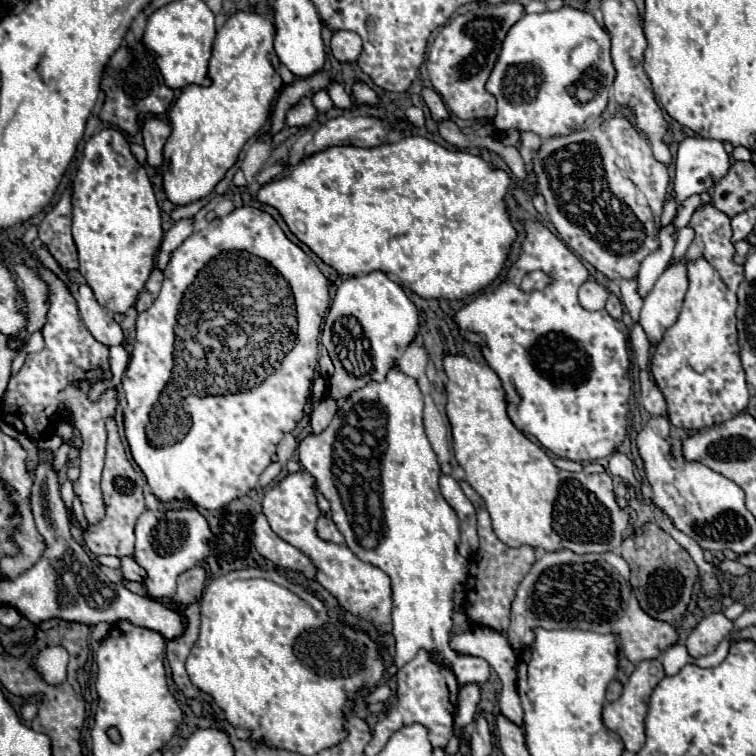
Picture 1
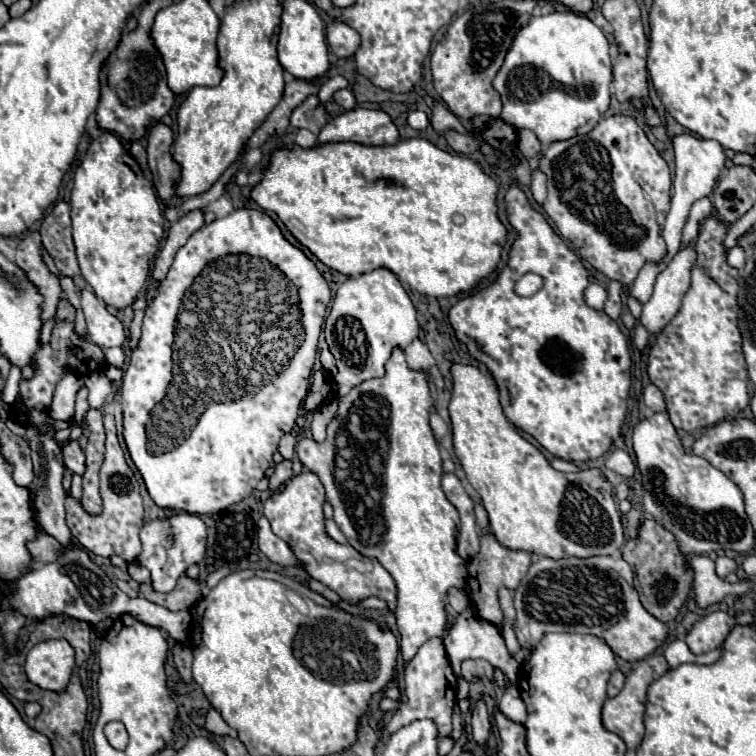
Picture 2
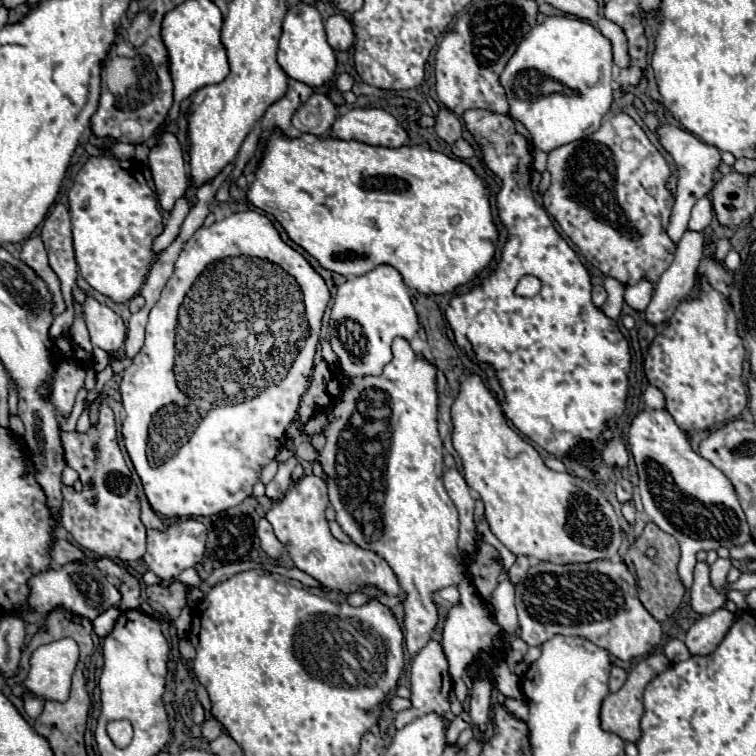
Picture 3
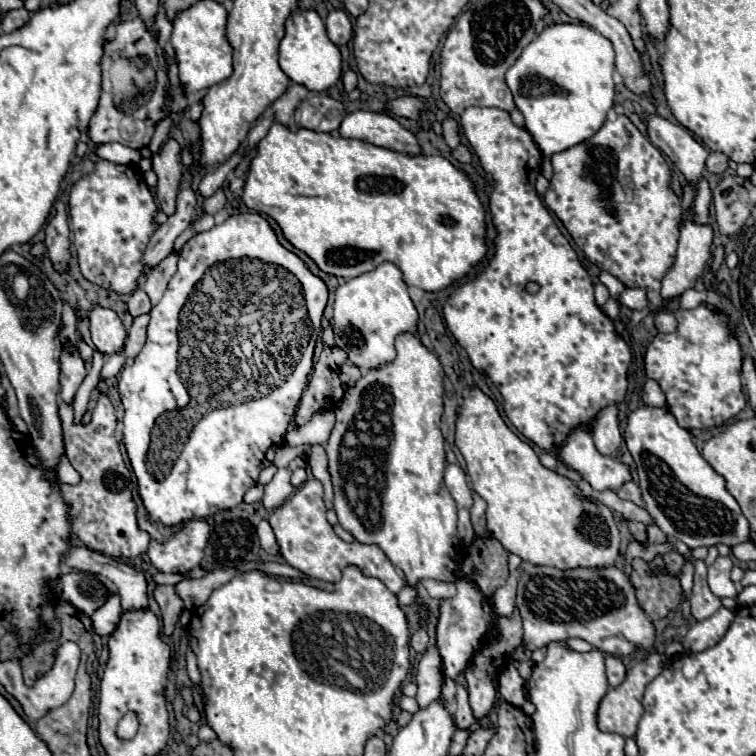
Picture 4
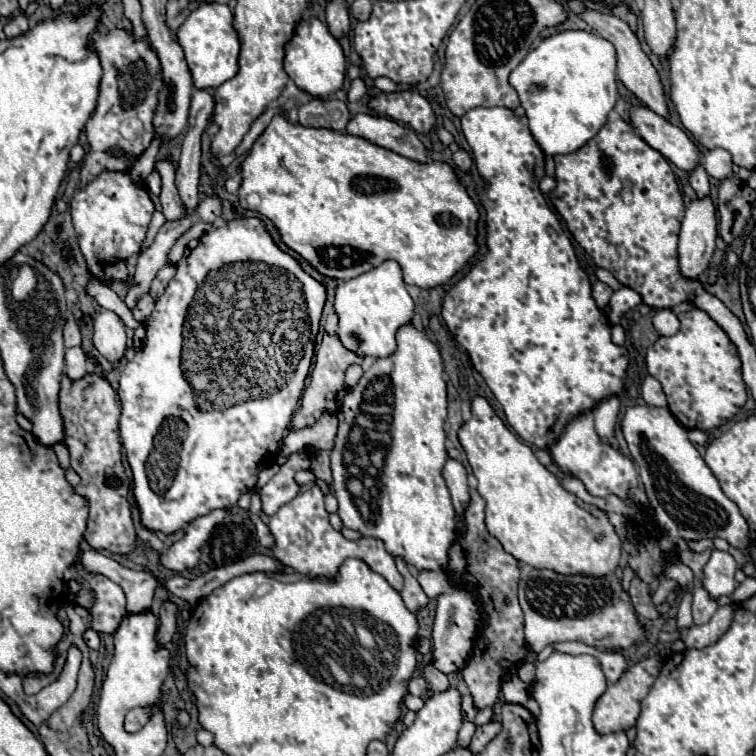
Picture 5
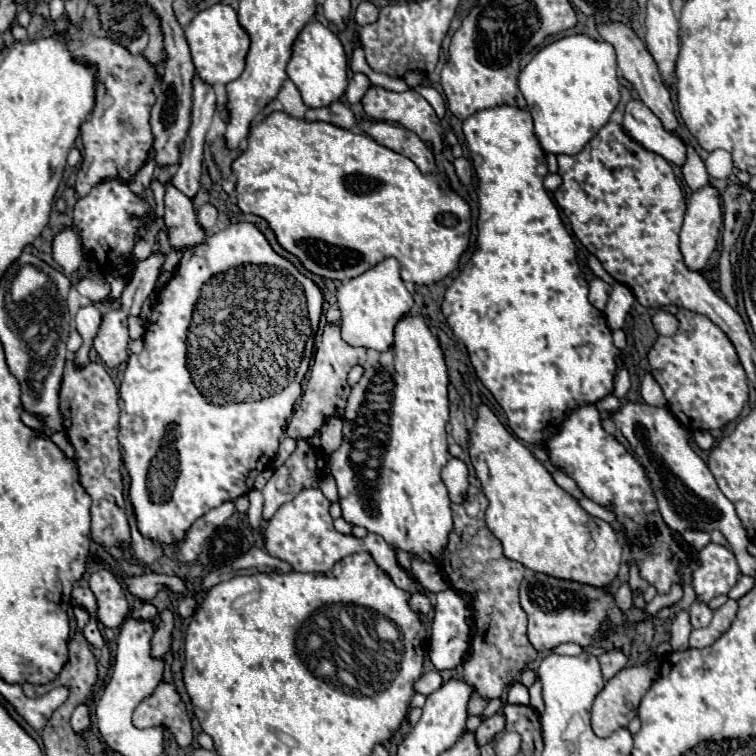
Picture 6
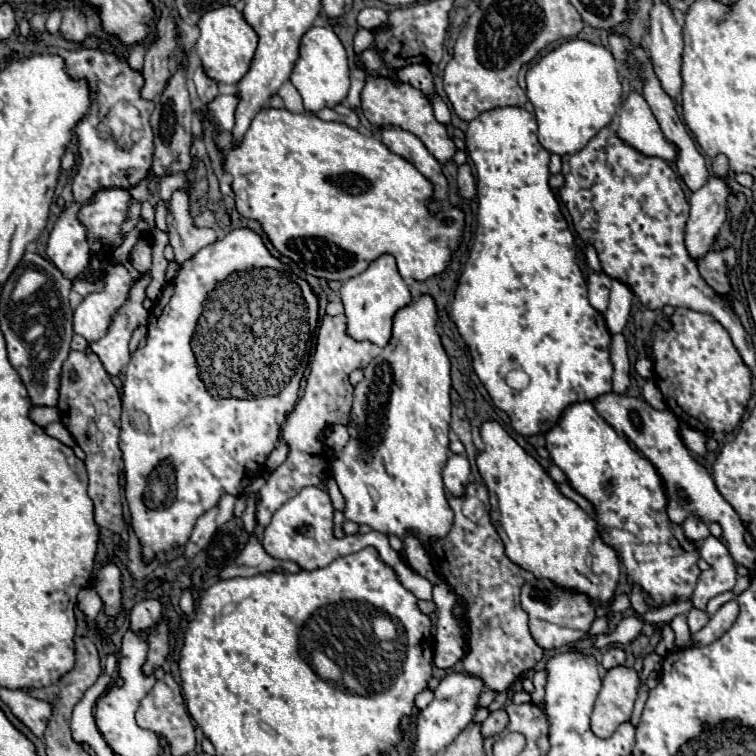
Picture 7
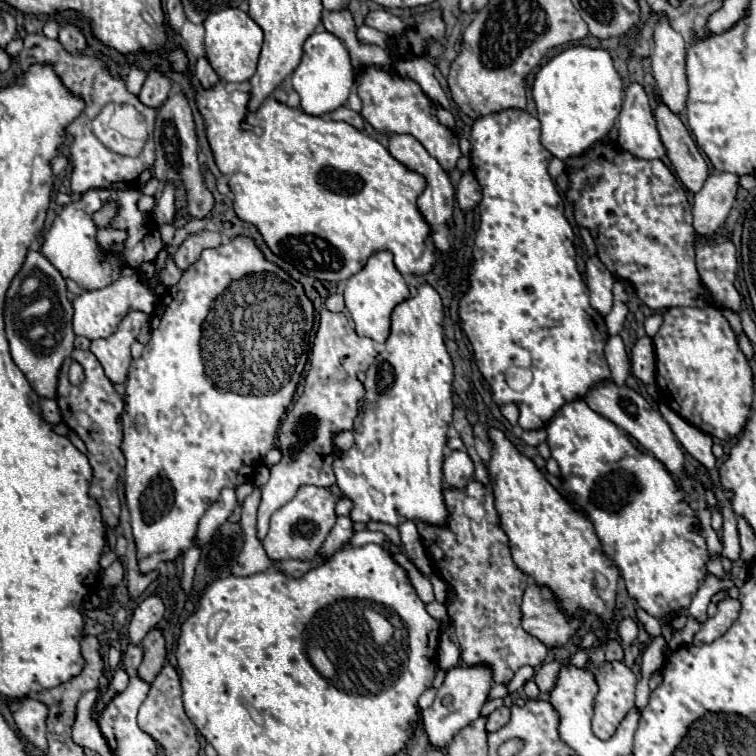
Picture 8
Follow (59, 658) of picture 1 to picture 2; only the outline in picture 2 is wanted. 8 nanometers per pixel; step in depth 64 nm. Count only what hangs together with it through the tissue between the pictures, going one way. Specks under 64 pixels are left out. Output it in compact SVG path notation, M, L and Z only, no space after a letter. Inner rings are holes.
M50 640L48 644L38 644L28 654L28 678L30 682L52 690L62 692L72 674L72 648L64 640Z

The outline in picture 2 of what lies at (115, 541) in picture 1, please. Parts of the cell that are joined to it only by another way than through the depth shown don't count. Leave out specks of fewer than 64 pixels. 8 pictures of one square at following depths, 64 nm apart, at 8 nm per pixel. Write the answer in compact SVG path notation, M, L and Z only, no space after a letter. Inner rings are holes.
M106 414L104 416L104 426L106 426L106 454L104 454L104 464L100 470L100 494L104 500L104 510L98 516L88 516L84 508L72 498L66 496L66 520L68 528L72 528L72 536L92 554L96 556L120 556L126 562L134 562L136 556L140 554L140 524L144 518L144 508L142 508L142 496L140 496L140 484L126 464L124 452L118 444L116 436L116 426L114 426L114 416Z

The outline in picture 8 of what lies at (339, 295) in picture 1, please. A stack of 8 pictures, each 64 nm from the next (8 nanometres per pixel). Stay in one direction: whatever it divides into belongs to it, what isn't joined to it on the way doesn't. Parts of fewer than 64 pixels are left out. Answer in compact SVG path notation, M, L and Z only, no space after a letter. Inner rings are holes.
M376 252L370 256L368 264L354 274L352 278L346 280L344 286L344 302L346 310L352 316L354 330L358 336L368 336L376 342L386 342L390 334L390 314L394 306L404 302L408 298L408 286L402 278L402 274L394 266L394 258L390 252Z

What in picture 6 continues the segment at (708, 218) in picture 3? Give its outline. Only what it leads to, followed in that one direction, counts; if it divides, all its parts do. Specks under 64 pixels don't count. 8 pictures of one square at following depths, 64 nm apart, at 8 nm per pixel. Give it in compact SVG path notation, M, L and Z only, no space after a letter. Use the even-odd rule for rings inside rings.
M688 144L688 158L686 158L686 164L682 166L682 172L684 172L684 180L686 184L692 188L692 190L700 190L704 186L708 186L708 172L706 172L706 166L704 162L700 160L700 156L694 152L694 148Z

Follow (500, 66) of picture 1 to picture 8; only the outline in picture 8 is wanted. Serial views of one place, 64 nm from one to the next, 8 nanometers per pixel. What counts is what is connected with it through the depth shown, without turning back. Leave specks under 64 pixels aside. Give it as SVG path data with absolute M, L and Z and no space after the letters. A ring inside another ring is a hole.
M576 44L558 52L538 68L532 82L532 98L536 102L538 120L542 126L542 146L560 160L578 156L584 152L584 148L590 148L596 140L608 136L614 120L620 114L622 96L622 80L604 48Z

